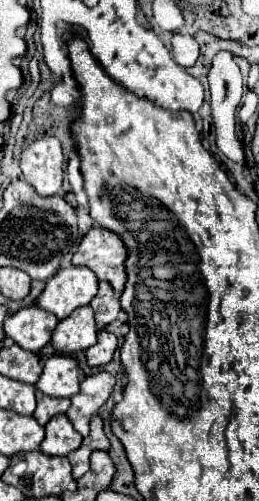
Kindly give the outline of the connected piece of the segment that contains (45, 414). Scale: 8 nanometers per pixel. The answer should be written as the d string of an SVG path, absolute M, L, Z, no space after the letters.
M36 391L36 401L38 401L38 407L34 411L34 419L40 423L40 425L46 425L54 415L58 413L66 413L68 407L70 407L70 399L58 399L58 397L48 397L40 391Z

